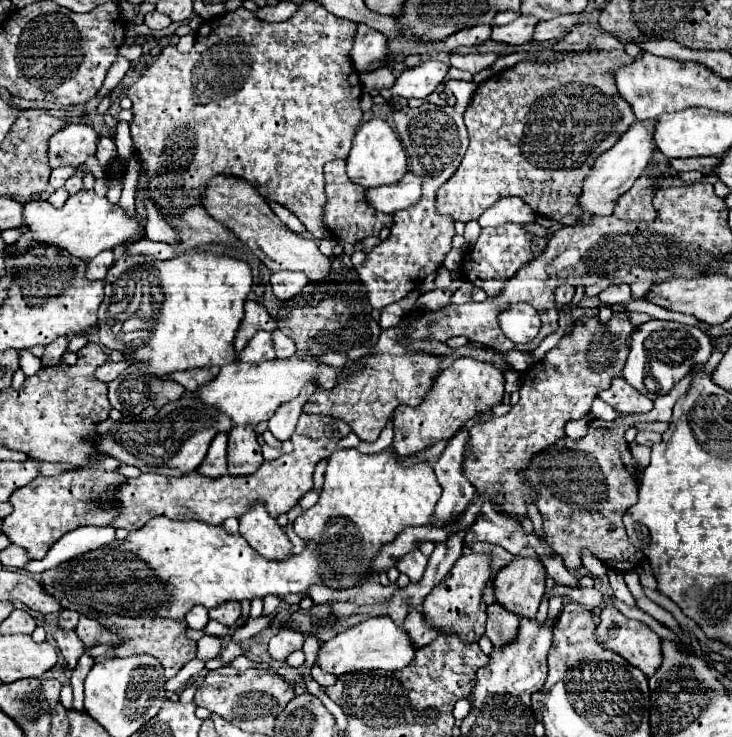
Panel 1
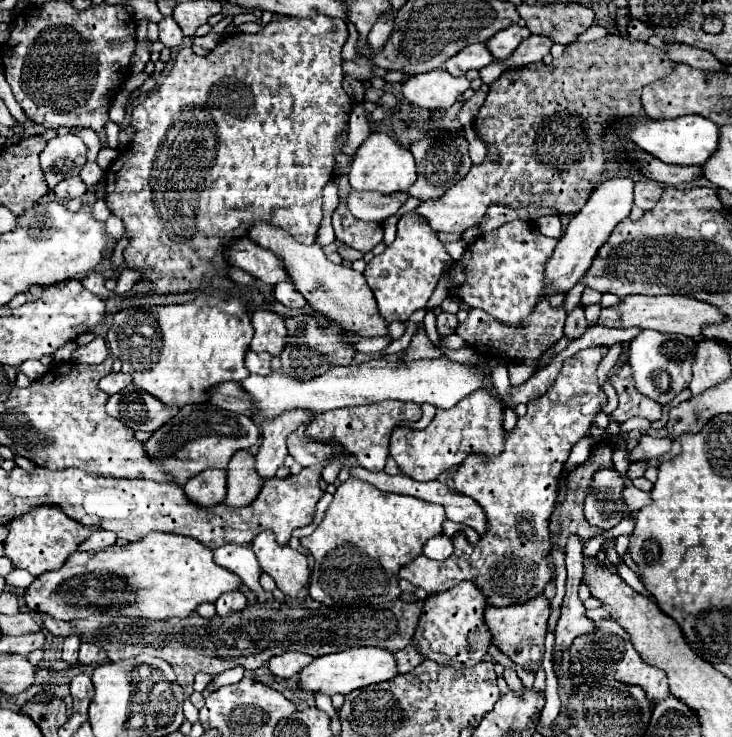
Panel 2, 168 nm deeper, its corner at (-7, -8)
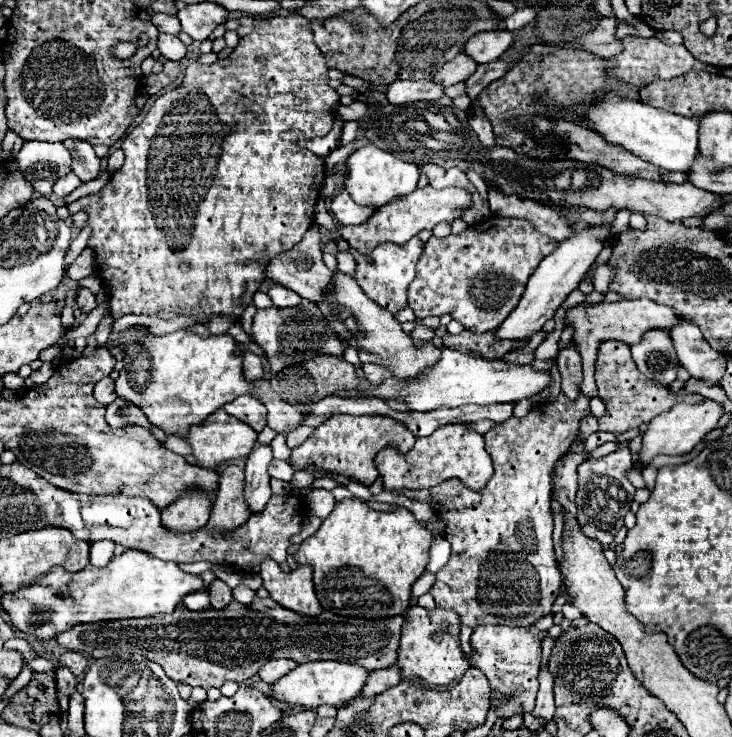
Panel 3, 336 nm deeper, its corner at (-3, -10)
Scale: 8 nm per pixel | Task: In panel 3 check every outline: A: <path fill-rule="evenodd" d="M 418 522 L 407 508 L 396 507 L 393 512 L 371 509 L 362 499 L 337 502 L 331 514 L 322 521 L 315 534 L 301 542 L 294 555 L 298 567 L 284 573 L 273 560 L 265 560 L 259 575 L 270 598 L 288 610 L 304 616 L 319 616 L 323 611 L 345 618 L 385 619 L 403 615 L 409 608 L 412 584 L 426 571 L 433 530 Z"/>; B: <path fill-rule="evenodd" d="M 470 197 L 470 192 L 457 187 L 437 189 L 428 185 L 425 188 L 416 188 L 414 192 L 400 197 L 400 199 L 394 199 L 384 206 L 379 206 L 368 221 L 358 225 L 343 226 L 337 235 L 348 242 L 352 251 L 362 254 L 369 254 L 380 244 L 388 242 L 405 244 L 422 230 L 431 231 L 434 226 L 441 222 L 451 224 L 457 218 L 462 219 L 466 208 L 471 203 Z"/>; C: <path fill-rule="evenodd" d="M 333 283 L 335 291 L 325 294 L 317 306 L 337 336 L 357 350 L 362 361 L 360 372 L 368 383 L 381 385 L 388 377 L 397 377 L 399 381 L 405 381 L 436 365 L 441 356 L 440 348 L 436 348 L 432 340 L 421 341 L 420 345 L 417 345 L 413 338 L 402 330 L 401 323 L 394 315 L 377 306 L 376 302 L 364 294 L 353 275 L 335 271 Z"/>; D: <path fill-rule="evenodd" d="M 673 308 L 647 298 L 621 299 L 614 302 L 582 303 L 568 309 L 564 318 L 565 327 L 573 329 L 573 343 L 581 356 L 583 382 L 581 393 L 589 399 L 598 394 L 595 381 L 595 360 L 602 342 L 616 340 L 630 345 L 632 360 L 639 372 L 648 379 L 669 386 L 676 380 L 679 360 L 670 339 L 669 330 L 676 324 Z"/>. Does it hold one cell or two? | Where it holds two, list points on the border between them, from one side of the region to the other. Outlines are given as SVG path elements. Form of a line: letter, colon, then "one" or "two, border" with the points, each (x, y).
A: two, border (298, 566), (306, 564), (311, 568), (315, 595), (323, 610)
B: one
C: two, border (362, 365), (364, 363), (375, 363), (384, 366), (392, 376)
D: two, border (668, 331), (662, 328), (648, 330), (635, 343), (630, 345)

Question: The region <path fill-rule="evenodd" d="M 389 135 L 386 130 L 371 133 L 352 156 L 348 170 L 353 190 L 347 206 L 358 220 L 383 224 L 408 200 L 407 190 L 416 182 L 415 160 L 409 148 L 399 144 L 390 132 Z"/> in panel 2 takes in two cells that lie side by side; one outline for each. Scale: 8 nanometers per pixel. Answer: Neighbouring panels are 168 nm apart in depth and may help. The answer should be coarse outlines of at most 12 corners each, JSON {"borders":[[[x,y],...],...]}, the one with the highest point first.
{"borders":[[[373,132],[351,159],[353,190],[407,192],[415,160],[394,135]],[[352,190],[348,209],[358,220],[383,224],[407,192]]]}

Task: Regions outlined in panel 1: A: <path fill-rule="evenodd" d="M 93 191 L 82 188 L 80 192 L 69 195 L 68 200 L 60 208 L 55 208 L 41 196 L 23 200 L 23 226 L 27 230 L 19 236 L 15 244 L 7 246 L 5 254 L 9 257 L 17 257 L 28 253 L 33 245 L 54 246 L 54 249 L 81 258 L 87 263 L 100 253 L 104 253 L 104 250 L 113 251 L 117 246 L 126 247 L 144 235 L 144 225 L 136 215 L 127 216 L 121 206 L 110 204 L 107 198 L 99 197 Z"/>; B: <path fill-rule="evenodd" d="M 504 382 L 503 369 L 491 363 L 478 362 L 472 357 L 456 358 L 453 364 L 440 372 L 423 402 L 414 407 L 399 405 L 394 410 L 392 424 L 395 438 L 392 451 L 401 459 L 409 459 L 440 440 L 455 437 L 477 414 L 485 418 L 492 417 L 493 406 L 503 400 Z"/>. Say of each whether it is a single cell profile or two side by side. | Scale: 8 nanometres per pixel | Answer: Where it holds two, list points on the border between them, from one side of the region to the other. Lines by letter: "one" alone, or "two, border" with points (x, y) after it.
A: one
B: one

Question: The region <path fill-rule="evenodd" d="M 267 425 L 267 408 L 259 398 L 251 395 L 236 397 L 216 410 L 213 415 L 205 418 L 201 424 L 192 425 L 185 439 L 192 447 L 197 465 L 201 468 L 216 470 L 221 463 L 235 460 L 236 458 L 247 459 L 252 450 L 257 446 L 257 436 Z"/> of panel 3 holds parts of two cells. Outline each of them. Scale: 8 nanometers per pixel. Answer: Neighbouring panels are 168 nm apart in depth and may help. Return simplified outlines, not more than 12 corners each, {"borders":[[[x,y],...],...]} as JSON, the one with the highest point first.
{"borders":[[[251,395],[224,407],[228,415],[255,432],[267,425],[267,408]],[[223,407],[192,425],[185,439],[197,465],[216,470],[247,459],[251,426]]]}

